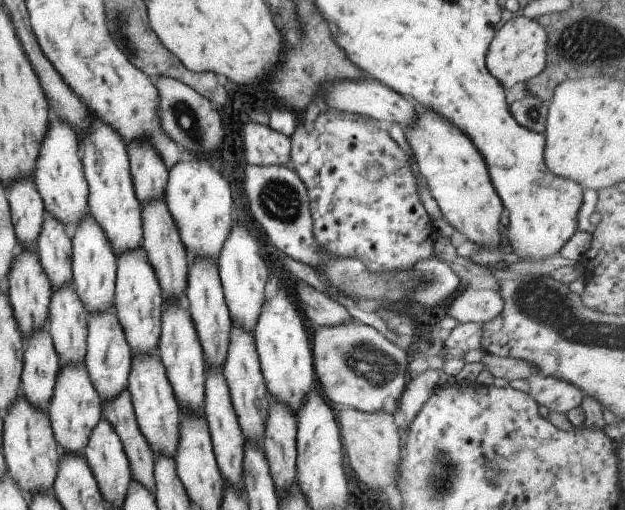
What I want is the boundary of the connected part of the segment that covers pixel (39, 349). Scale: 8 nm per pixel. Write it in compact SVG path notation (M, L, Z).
M47 327L34 331L24 340L21 394L38 411L47 413L54 395L56 377L60 371L60 357L54 349Z

